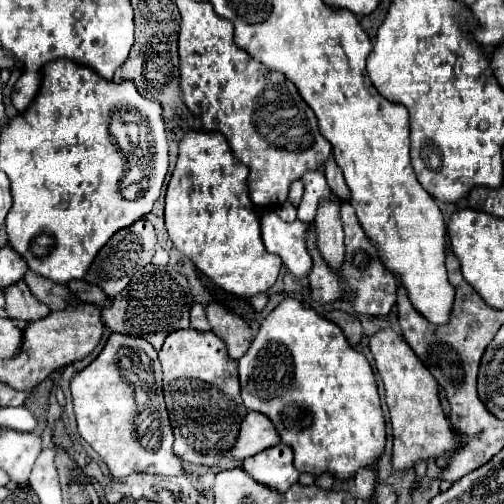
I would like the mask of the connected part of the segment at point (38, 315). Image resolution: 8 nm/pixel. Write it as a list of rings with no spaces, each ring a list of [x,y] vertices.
[[[18,281],[6,289],[6,313],[16,321],[34,321],[50,315],[50,309],[42,305],[28,289],[24,281]]]

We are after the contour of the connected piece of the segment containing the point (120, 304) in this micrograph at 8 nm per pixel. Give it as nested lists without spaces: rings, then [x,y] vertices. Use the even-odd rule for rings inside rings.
[[[146,265],[146,269],[134,273],[134,281],[130,281],[130,285],[122,293],[118,293],[118,297],[114,297],[114,303],[110,307],[104,307],[102,321],[112,333],[142,337],[158,351],[172,331],[190,327],[192,305],[194,299],[184,275],[180,275],[172,267]]]

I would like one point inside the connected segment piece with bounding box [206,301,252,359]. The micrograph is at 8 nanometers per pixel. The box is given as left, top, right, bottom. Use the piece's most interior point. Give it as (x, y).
(233, 330)

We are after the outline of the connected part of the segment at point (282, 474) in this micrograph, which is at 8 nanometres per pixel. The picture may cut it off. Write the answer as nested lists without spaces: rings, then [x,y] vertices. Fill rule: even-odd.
[[[284,443],[244,459],[242,469],[248,471],[258,483],[264,483],[282,493],[298,481],[298,471],[292,463],[292,449]]]

